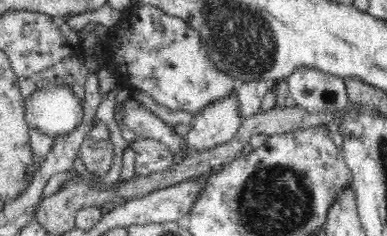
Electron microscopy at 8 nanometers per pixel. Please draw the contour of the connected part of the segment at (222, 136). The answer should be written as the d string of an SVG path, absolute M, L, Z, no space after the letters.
M236 91L214 101L193 115L191 129L184 138L192 151L208 150L226 144L234 138L244 120L239 115L240 100L237 99Z

